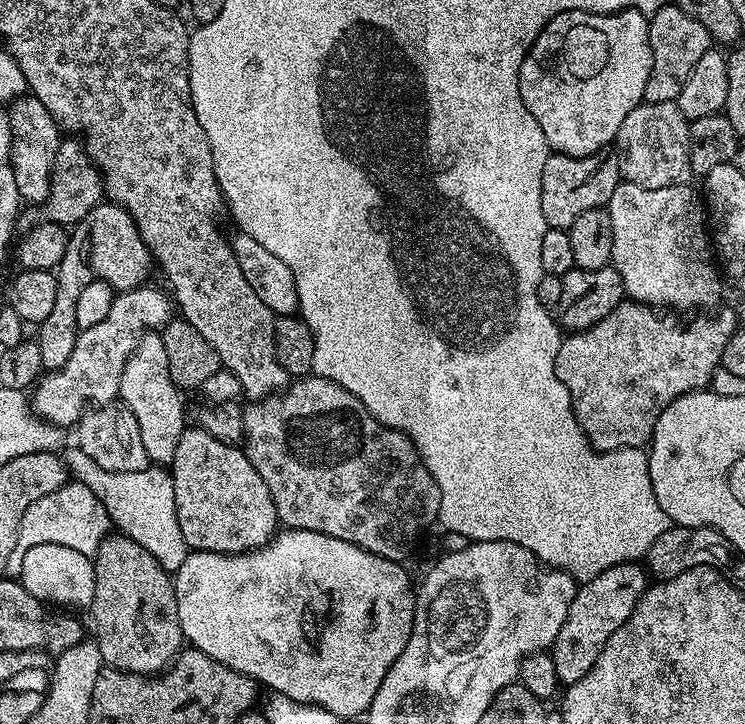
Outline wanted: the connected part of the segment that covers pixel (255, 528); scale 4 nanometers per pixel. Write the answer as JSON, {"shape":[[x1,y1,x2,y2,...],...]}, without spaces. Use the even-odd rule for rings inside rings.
{"shape":[[185,427,174,449,170,465,173,482,174,504,177,506,179,529,189,549,196,554,223,554,235,556,237,552,250,552,268,543,278,531,278,521,270,490,258,478,258,470,250,466,248,456,237,445,218,442,205,428]]}

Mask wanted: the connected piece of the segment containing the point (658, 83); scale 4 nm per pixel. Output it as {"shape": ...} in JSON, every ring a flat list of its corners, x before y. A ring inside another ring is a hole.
{"shape":[[674,2,651,13,648,33,650,34,652,65,650,78,646,78,643,103,675,102,678,94,682,94,682,86,686,86,686,78,690,78,690,70,694,70,702,54,713,51,714,41,706,30,706,26,698,22,698,18,690,18,690,14,686,14,686,10,682,10]]}

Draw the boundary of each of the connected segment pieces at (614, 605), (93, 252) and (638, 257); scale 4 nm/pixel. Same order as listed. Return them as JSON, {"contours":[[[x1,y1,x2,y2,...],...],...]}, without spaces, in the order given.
{"contours":[[[633,562,610,566,593,580,583,581,577,587,566,622,562,622,562,630,558,630,558,638,550,649,561,685,567,686,578,682,578,678,586,678,590,666,598,662,598,654,602,654,606,642,610,642,610,634,614,634,614,630,634,614,634,606,638,606,640,595,649,586,650,576,645,565]],[[101,202,90,210,90,214,81,216,68,232,66,254,62,262,54,269,58,282,58,295,48,315,38,325,38,350,42,350,42,362,45,369,61,368,74,351,74,342,78,335,74,310,78,306,78,294,92,280,104,280,113,286,128,286,133,282,144,282,148,271,154,268,154,261,148,247,136,230,134,218,121,206,111,202]],[[621,182,614,194,610,194,606,207,610,222,614,226,611,267,616,268,618,274,622,274,625,297,637,304,647,304,657,310,708,310,717,303,715,300,720,296,722,276,710,247,710,232,706,227,706,204,701,193,697,189,696,193,690,185,691,183,685,182,665,188,647,188]]]}

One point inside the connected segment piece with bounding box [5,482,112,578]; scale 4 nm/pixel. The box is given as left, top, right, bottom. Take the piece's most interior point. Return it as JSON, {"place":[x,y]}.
{"place":[72,516]}

